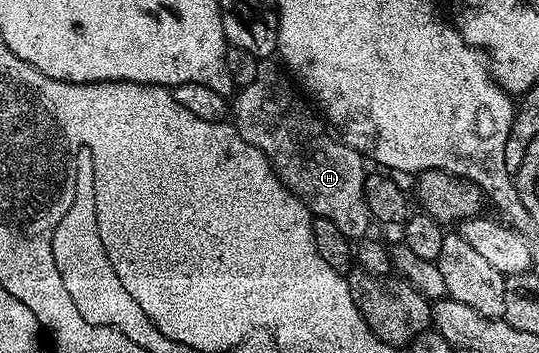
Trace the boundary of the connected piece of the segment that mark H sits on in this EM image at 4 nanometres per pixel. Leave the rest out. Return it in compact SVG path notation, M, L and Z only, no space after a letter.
M274 68L259 71L248 86L237 89L232 100L235 130L244 142L256 146L270 159L278 179L286 185L286 191L303 200L314 216L328 218L328 222L340 226L348 237L365 237L372 217L368 202L364 202L368 168L362 153L349 148L335 135L327 121L309 103L306 105L302 101L303 93L279 72Z

